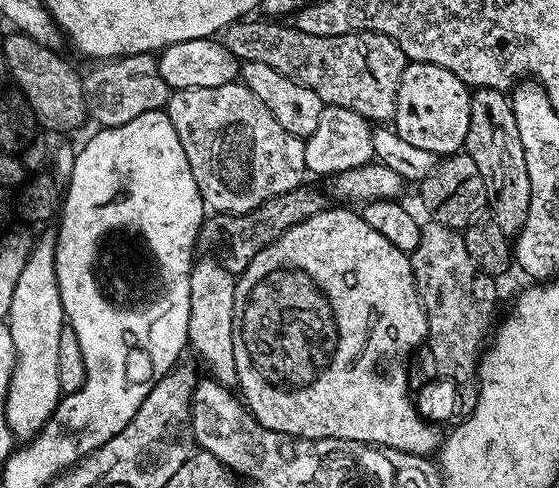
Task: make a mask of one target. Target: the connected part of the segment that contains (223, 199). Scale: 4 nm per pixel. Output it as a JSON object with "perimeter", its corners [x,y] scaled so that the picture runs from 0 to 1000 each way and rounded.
{"perimeter":[[[415,170],[395,178],[315,182],[299,207],[295,230],[302,236],[302,244],[317,268],[317,285],[324,285],[324,301],[331,301],[331,326],[338,326],[338,350],[345,350],[345,367],[352,367],[352,383],[360,391],[365,422],[372,430],[385,436],[444,436],[467,424],[467,416],[474,416],[510,391],[537,385],[544,377],[542,363],[551,361],[546,301],[542,299],[544,283],[517,277],[517,268],[510,268],[510,260],[503,260],[503,252],[496,252],[496,244],[488,244],[488,236],[481,236],[481,219],[474,219],[474,211],[467,211],[467,203],[460,203],[460,195],[453,195],[453,186],[445,186],[445,178],[438,178],[433,170]]]}

